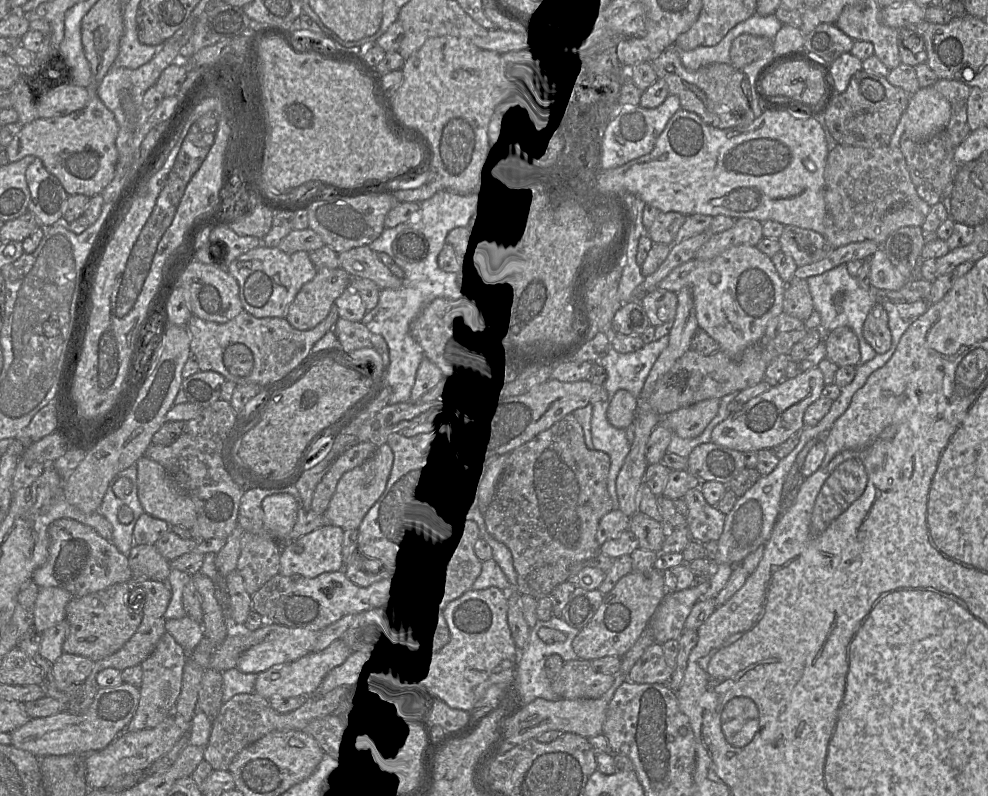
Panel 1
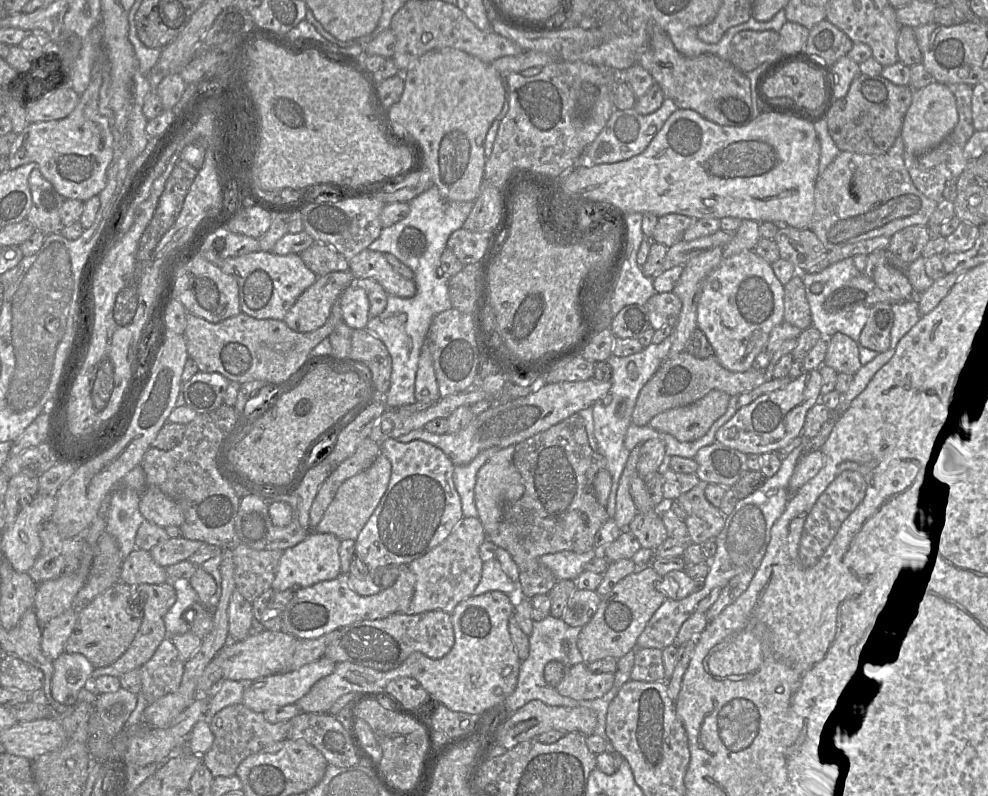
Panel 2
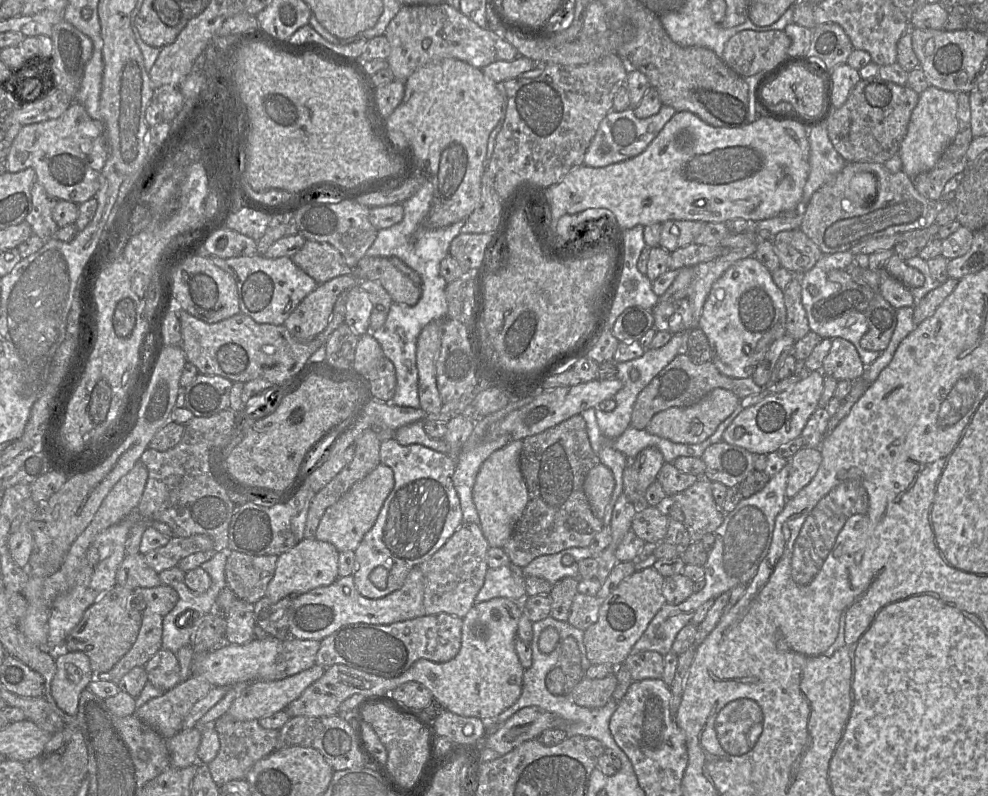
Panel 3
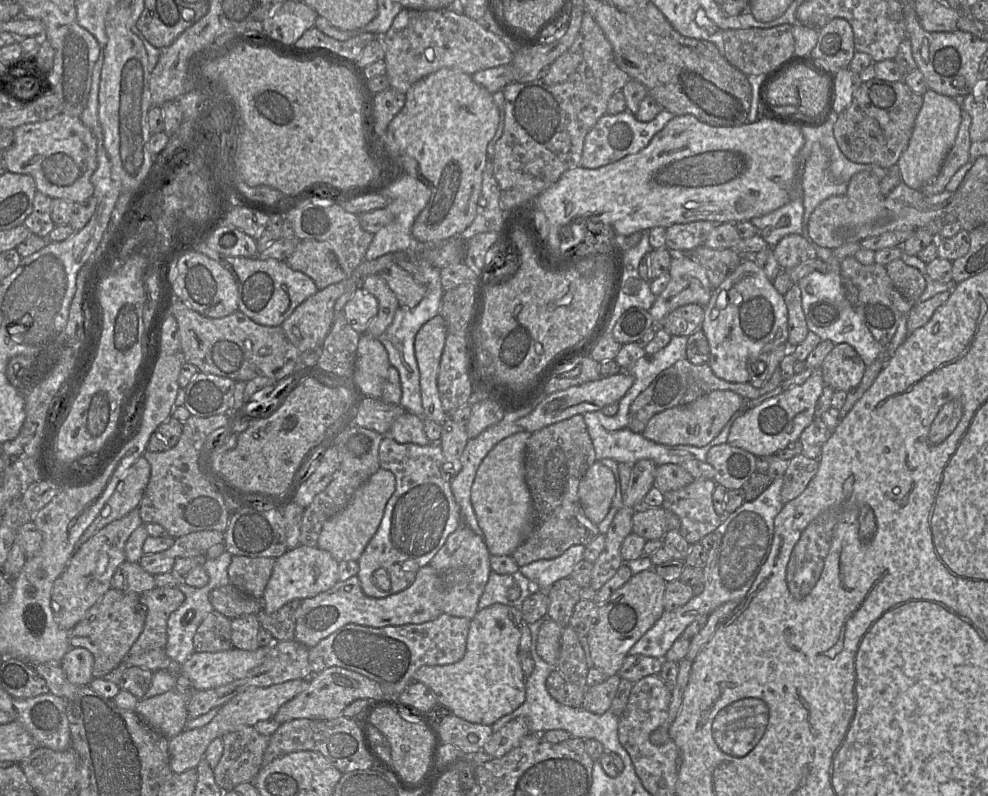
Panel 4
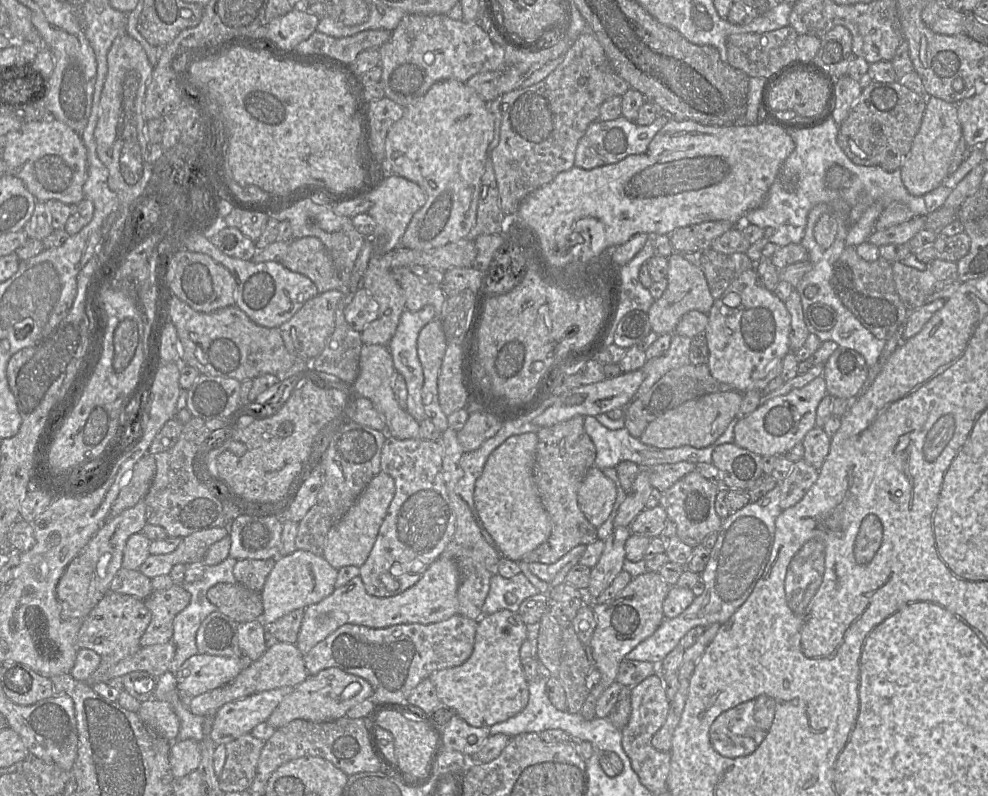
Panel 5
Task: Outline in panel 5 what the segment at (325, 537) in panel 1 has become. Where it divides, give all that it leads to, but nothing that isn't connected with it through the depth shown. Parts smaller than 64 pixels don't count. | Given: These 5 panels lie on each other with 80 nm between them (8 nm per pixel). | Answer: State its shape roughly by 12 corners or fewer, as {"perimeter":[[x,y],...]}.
{"perimeter":[[298,549],[278,556],[261,591],[270,624],[320,602],[338,570]]}

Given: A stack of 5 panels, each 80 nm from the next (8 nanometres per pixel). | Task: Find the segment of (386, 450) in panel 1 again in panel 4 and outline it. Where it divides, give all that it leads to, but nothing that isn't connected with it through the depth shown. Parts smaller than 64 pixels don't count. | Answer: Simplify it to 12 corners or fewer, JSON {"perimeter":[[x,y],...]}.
{"perimeter":[[379,468],[324,523],[318,547],[358,561],[395,491]]}

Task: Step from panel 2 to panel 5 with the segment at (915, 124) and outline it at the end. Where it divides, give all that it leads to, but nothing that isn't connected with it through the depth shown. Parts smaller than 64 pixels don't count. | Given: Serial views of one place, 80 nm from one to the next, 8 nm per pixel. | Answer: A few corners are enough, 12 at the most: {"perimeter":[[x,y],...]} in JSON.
{"perimeter":[[926,97],[900,167],[914,196],[944,183],[962,137],[958,103]]}

